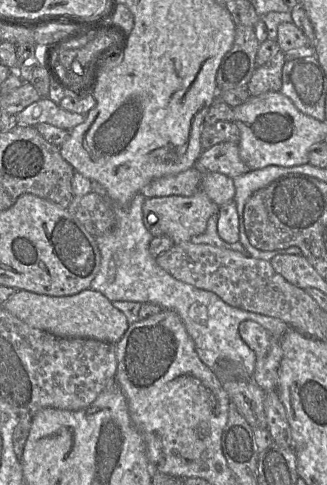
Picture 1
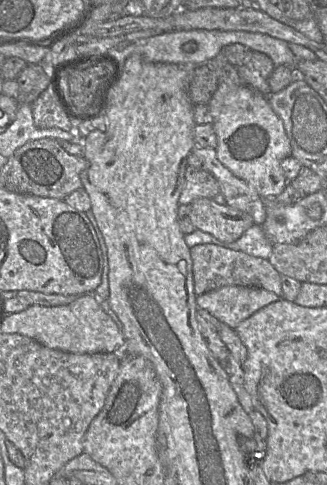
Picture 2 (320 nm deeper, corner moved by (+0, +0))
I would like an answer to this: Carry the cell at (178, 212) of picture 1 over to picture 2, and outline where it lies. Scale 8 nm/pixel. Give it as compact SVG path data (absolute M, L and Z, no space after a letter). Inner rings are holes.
M198 198L190 206L190 217L195 228L211 234L222 242L230 243L238 240L246 230L255 224L252 216L247 212L235 209L227 204L220 205L213 199Z

